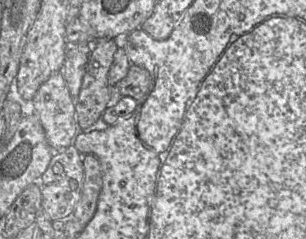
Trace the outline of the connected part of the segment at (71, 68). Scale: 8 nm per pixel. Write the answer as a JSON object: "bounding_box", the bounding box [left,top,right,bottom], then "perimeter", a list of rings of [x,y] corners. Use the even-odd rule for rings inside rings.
{"bounding_box":[60,41,94,98],"perimeter":[[[94,41],[67,44],[65,61],[60,73],[73,98],[76,98],[80,91],[93,43]]]}

